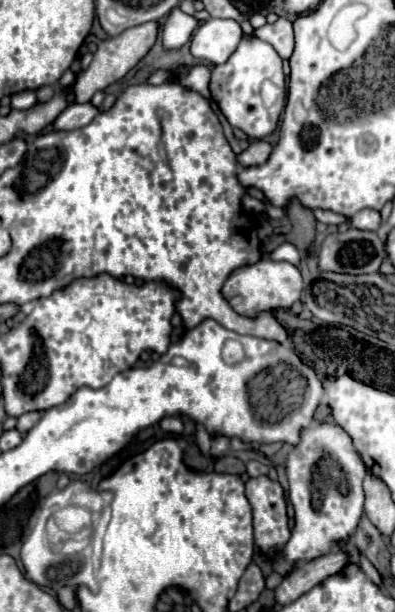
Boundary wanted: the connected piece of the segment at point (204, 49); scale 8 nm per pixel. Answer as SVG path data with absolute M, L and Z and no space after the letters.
M209 18L207 22L201 22L193 32L191 54L205 64L217 66L233 54L241 38L243 34L237 20Z

